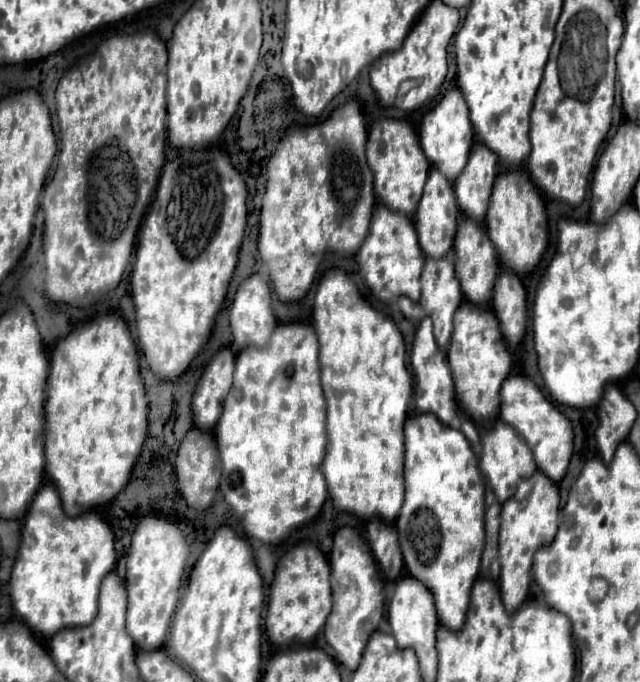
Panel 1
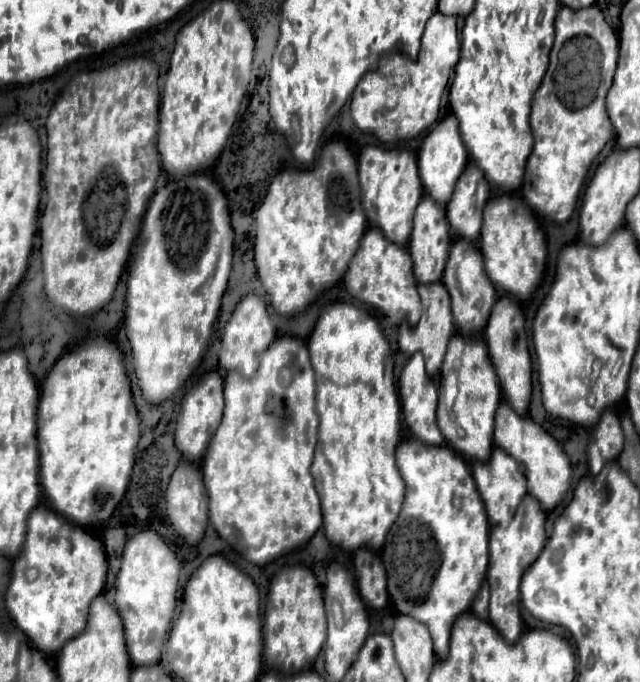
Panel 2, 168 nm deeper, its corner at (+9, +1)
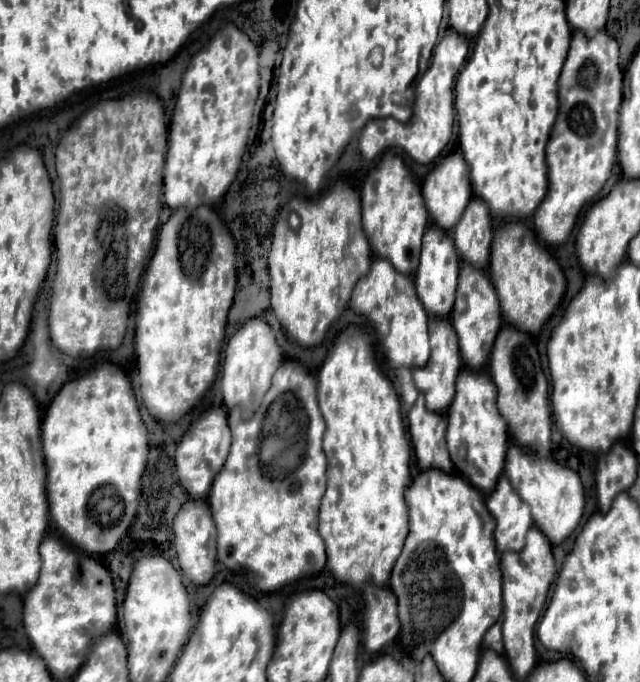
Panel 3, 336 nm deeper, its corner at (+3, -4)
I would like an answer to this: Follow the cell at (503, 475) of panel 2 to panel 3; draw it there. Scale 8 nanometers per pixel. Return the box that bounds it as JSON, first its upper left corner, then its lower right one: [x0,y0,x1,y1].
[486,475,534,551]

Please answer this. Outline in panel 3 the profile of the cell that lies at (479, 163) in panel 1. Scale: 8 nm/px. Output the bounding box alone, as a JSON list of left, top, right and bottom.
[452,197,492,267]

